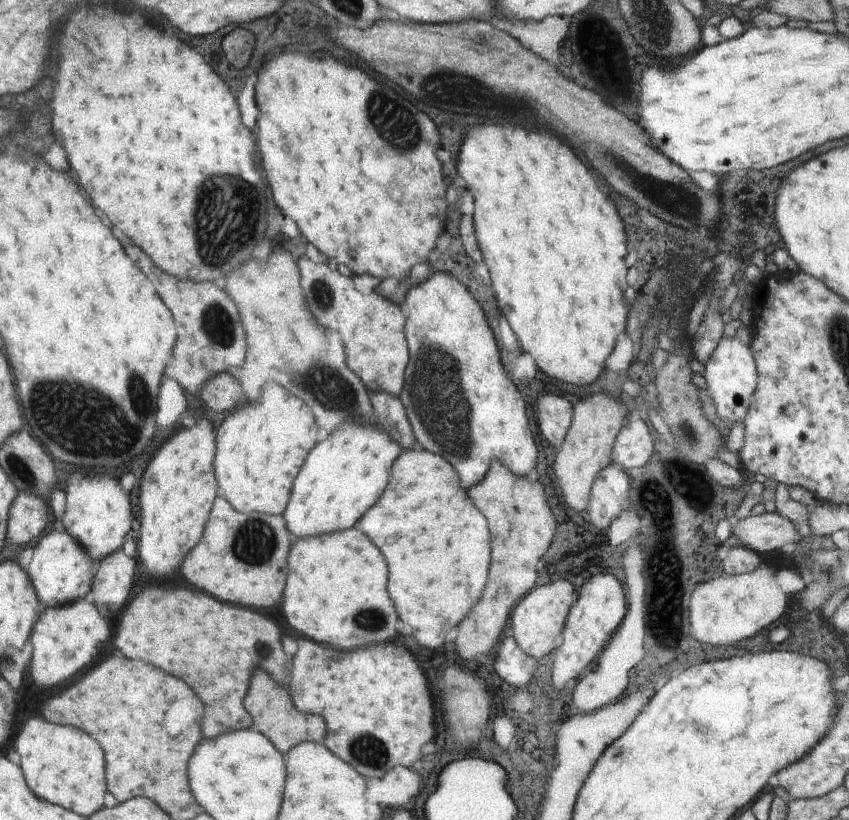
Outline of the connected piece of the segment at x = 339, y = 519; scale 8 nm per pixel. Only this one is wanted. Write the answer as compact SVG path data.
M378 422L341 424L312 448L300 467L282 514L286 528L299 539L357 526L362 515L383 495L392 465L403 451Z

